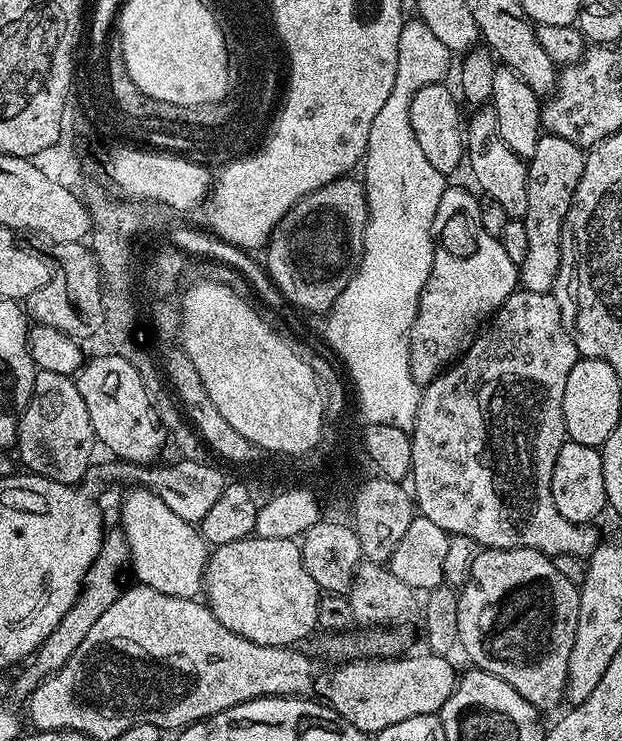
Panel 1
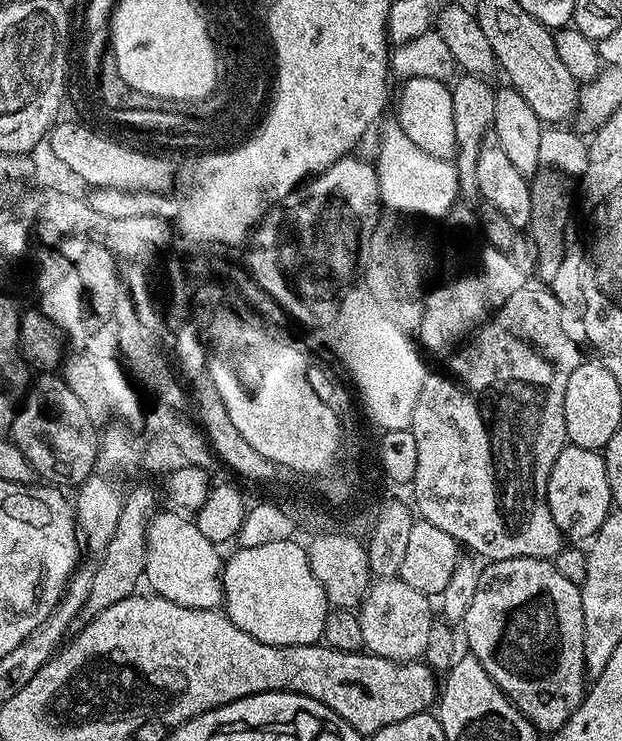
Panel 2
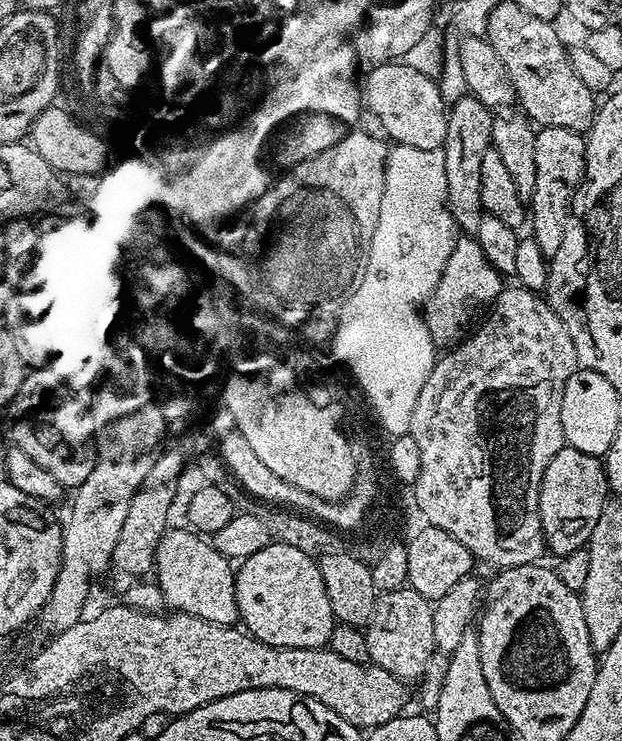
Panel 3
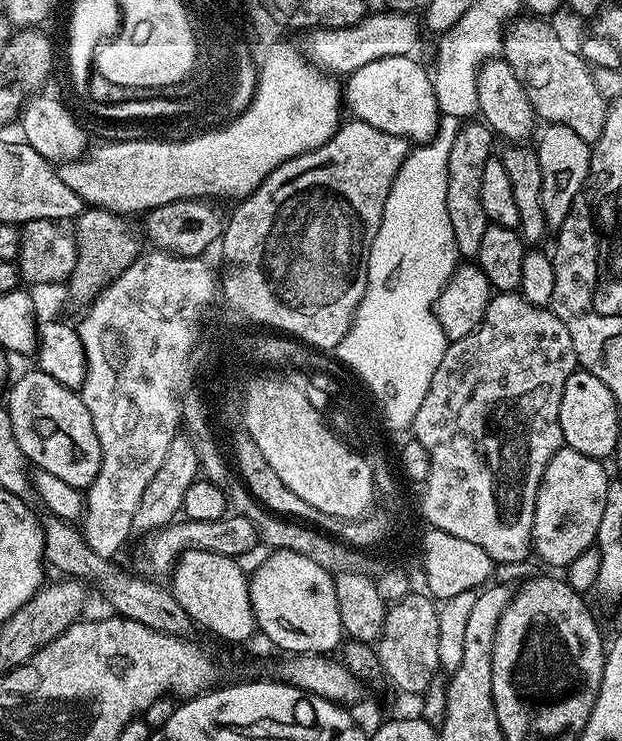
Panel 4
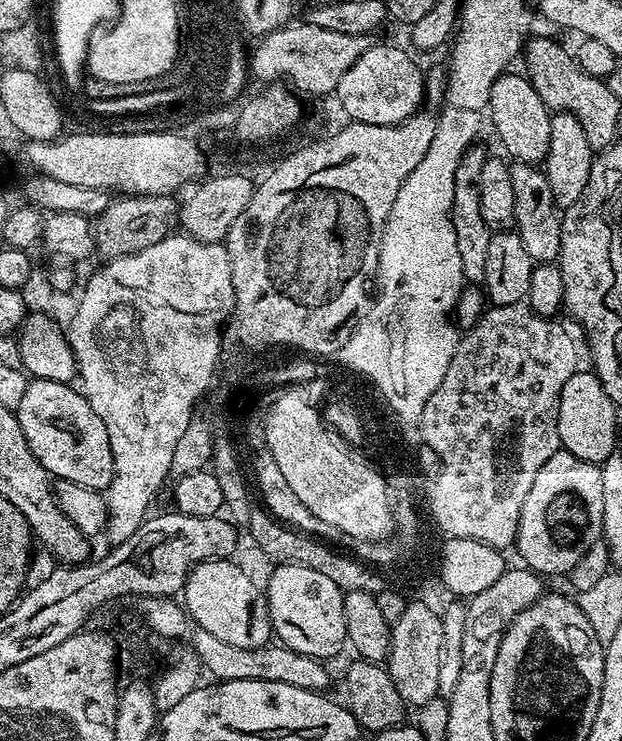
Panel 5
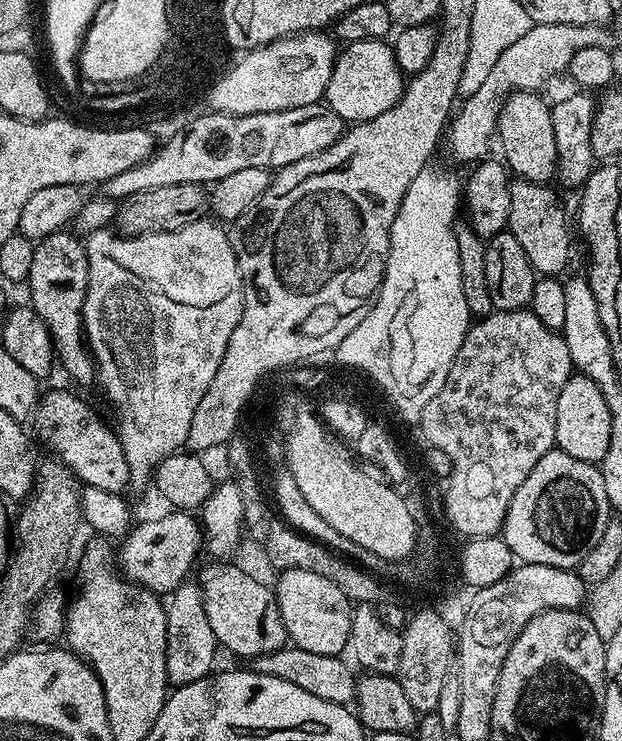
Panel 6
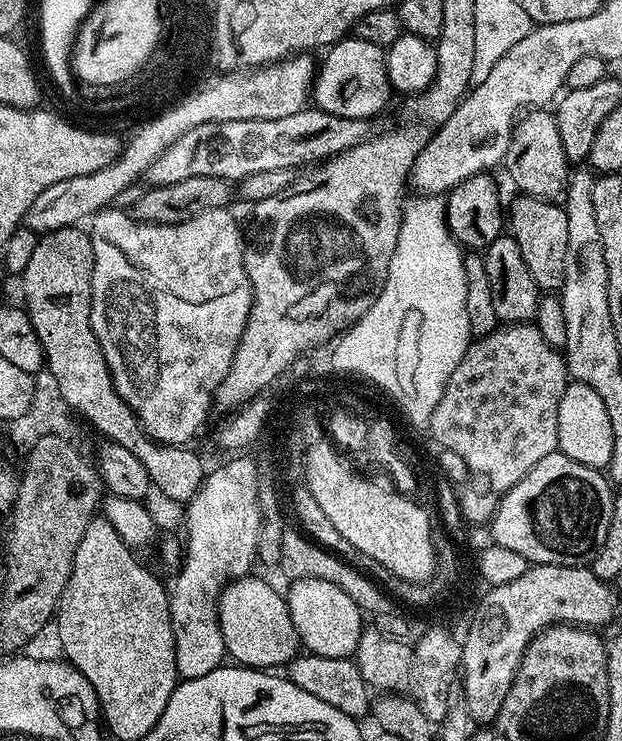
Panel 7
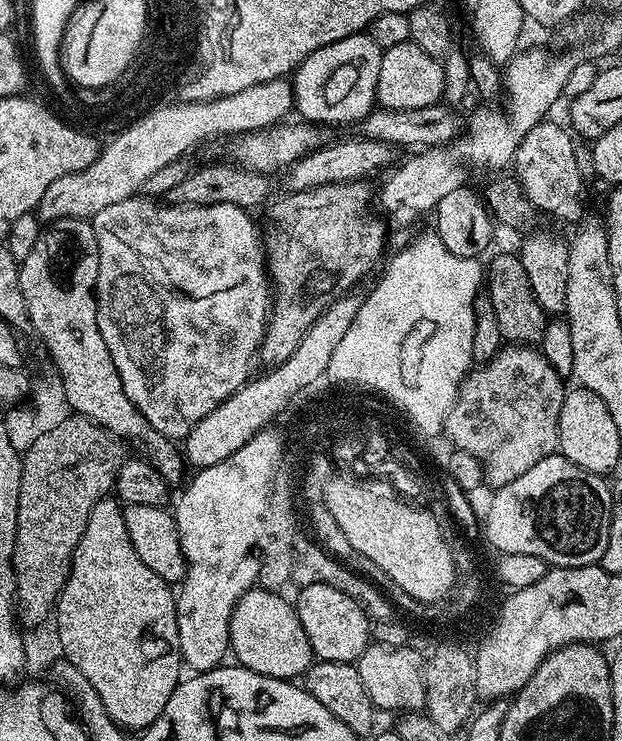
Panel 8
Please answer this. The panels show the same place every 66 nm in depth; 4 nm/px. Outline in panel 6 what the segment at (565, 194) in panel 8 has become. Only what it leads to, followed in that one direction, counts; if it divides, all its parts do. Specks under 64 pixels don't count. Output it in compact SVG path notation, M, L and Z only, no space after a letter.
M515 91L500 106L500 116L496 120L496 136L498 137L498 148L504 151L502 160L510 169L513 177L548 184L556 175L556 147L554 146L554 122L552 121L552 110L549 101L543 100L543 95L535 92Z

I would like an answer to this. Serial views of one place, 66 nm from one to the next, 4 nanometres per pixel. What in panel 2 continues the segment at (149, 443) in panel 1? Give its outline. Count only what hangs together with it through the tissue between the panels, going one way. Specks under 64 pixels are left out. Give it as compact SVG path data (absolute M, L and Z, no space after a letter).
M89 350L69 351L62 361L62 379L70 386L70 390L74 390L78 402L86 406L86 414L90 414L93 422L108 422L115 418L127 425L136 426L142 420L142 396L137 385L130 379L125 365L119 359L116 361L114 356L107 352L96 354Z

